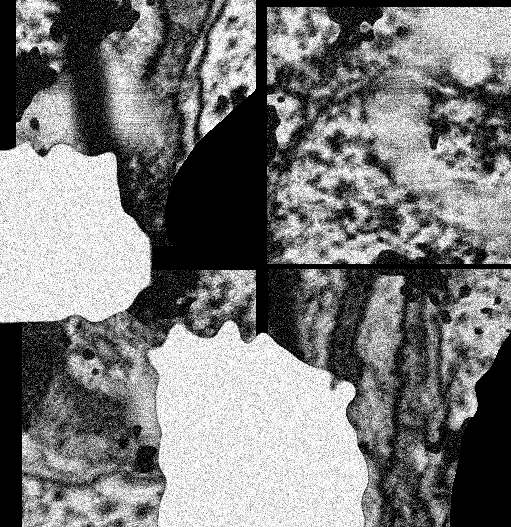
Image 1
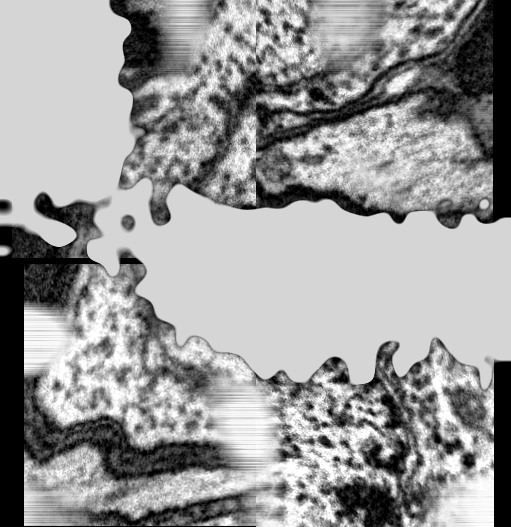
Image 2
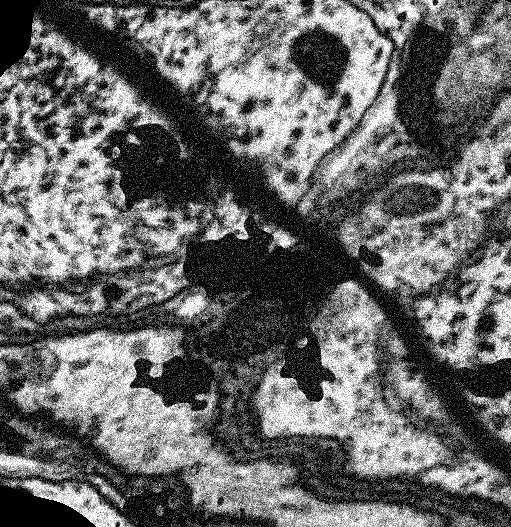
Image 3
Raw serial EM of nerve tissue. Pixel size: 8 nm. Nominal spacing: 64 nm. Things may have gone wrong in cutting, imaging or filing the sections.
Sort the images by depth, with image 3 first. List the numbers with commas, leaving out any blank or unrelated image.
3, 2, 1

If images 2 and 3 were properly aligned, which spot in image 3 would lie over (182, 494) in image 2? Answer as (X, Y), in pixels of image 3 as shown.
(394, 522)

